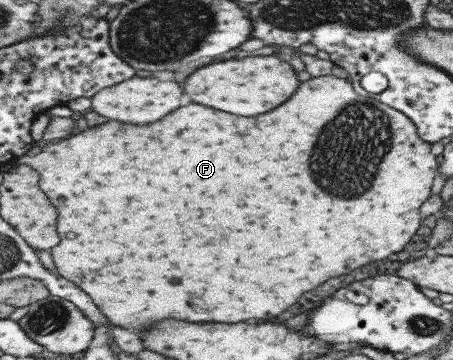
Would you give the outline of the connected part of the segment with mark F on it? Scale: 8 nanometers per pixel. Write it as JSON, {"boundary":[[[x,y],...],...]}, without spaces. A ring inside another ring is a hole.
{"boundary":[[[323,75],[322,77],[311,77],[309,80],[304,81],[300,87],[298,87],[298,93],[294,97],[290,97],[290,101],[286,101],[286,105],[280,105],[278,109],[262,115],[262,117],[236,117],[236,115],[230,115],[230,113],[222,113],[218,109],[212,109],[212,107],[204,107],[204,105],[198,105],[198,103],[192,103],[188,107],[182,107],[178,109],[178,113],[170,113],[170,117],[154,123],[154,125],[126,125],[126,123],[118,123],[118,121],[110,121],[110,123],[104,123],[104,125],[98,125],[94,129],[88,129],[88,131],[80,132],[80,135],[70,136],[70,139],[64,138],[64,141],[57,143],[48,144],[45,140],[36,142],[37,145],[41,146],[41,152],[34,156],[23,156],[18,161],[24,164],[30,164],[34,169],[38,170],[41,174],[41,187],[42,191],[54,201],[58,213],[60,213],[60,223],[58,223],[58,233],[62,237],[62,243],[58,245],[58,249],[52,248],[50,253],[52,255],[56,269],[60,271],[62,277],[74,281],[80,289],[84,289],[86,293],[90,293],[90,297],[96,301],[96,305],[104,311],[104,315],[110,317],[112,324],[123,327],[124,329],[138,329],[142,331],[144,327],[152,325],[152,323],[158,323],[162,319],[182,319],[182,321],[192,321],[192,323],[208,323],[208,321],[248,321],[248,319],[268,319],[268,317],[276,317],[280,313],[284,313],[288,307],[292,307],[294,303],[298,303],[298,299],[306,293],[306,291],[312,291],[316,289],[318,285],[326,283],[328,279],[334,277],[340,277],[340,275],[346,275],[346,273],[352,273],[354,269],[358,267],[364,267],[372,261],[380,261],[380,259],[386,259],[390,257],[390,253],[396,253],[401,251],[406,244],[409,243],[410,239],[416,238],[418,227],[420,227],[420,215],[418,215],[418,209],[421,209],[420,203],[425,203],[430,197],[430,183],[434,179],[434,173],[436,173],[436,159],[434,155],[430,153],[430,142],[426,142],[417,133],[417,126],[407,118],[405,114],[400,113],[398,110],[392,109],[389,105],[382,103],[378,98],[369,98],[368,96],[360,95],[353,82],[349,79],[335,77],[334,75]],[[272,257],[282,257],[282,261],[290,261],[292,263],[266,263],[266,261],[276,261]],[[264,273],[270,273],[274,279],[254,279],[254,277],[266,277]]]}

